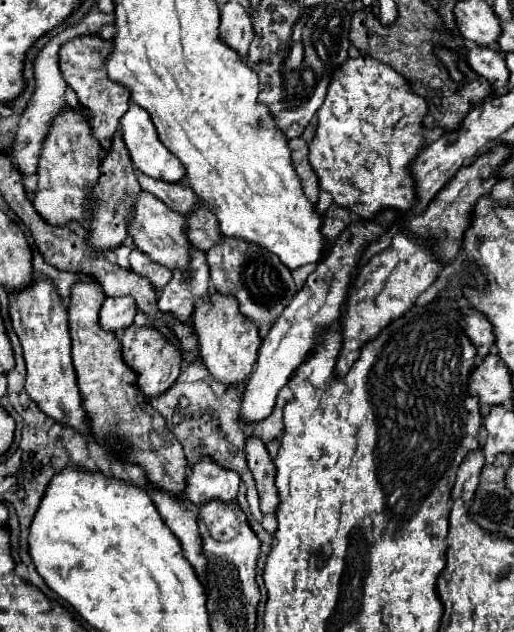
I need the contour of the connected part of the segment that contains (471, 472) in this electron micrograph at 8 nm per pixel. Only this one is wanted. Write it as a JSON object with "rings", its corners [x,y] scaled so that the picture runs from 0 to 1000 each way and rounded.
{"rings":[[[938,712],[914,715],[903,731],[891,741],[891,753],[887,753],[887,766],[879,772],[879,791],[903,791],[903,797],[911,797],[930,772],[930,753],[934,744],[942,737],[942,722]]]}

